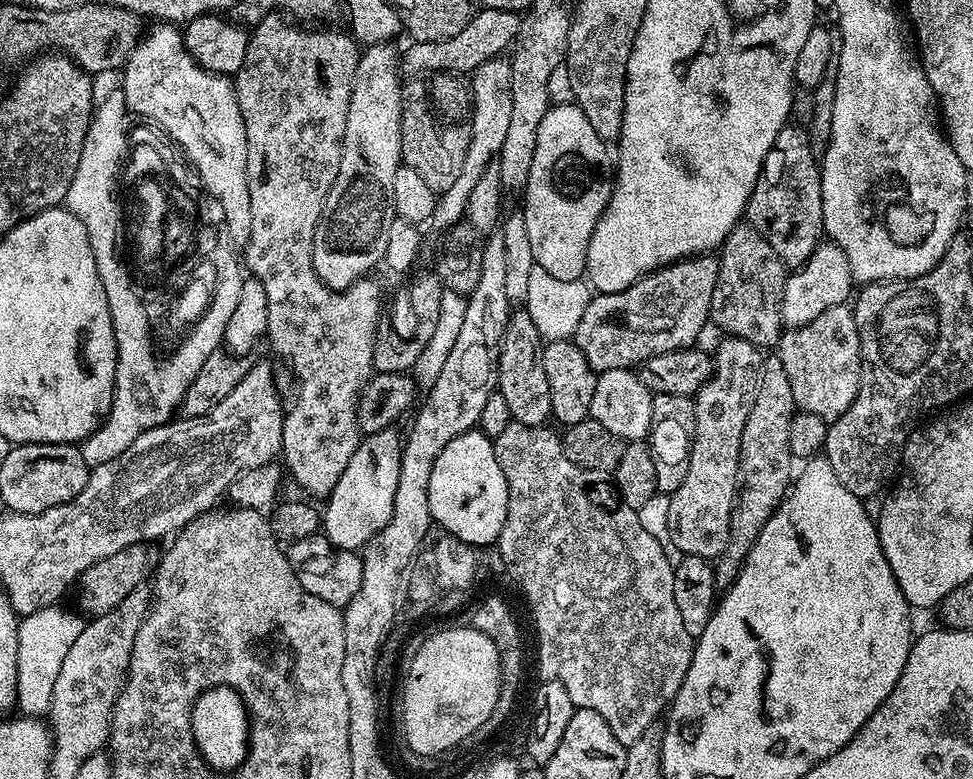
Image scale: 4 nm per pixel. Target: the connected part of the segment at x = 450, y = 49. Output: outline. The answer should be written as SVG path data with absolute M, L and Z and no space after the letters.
M481 7L471 22L454 34L454 38L446 38L442 42L413 43L412 48L402 52L399 69L408 78L433 72L471 74L478 66L482 66L482 62L495 60L513 47L516 35L520 32L520 18L519 12Z

